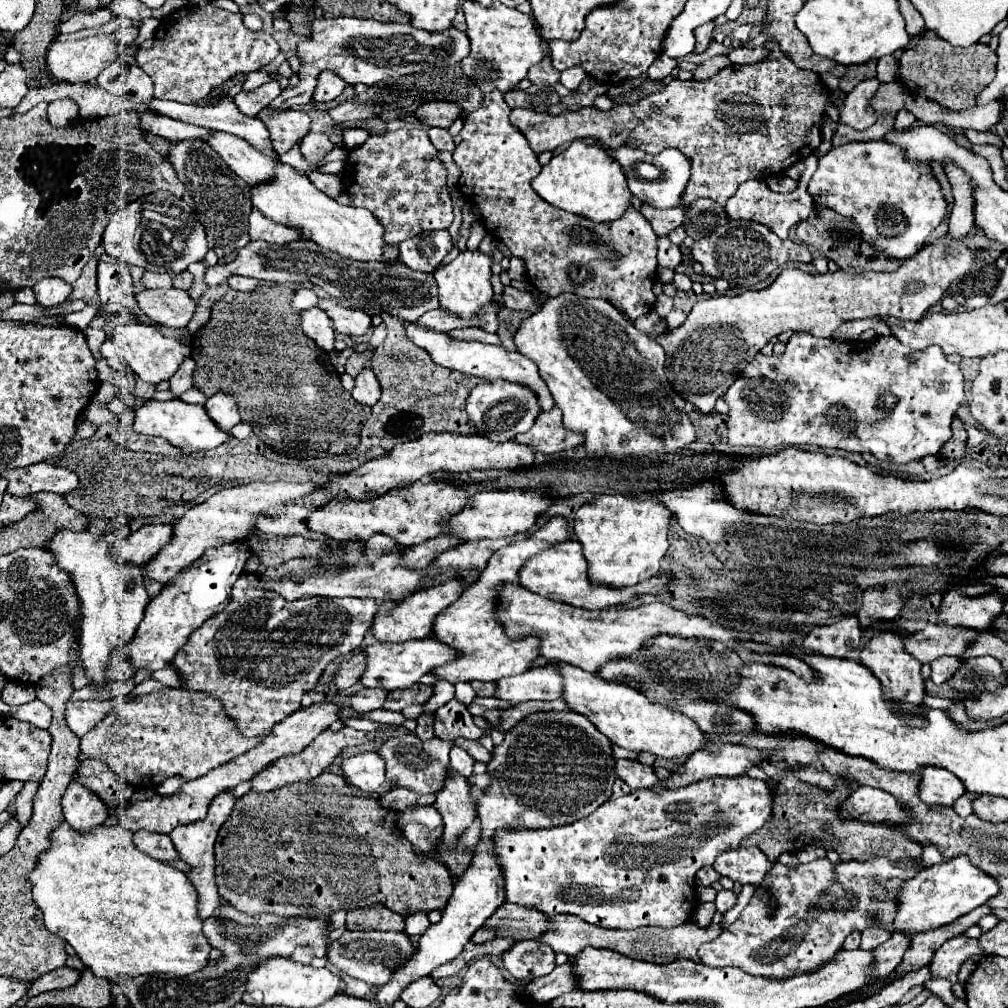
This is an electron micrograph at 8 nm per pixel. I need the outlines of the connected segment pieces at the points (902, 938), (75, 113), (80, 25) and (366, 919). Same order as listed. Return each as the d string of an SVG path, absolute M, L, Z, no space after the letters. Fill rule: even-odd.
M893 933L889 941L885 941L883 945L879 945L875 949L875 975L871 975L871 981L885 979L885 977L889 977L895 971L895 967L903 959L903 953L909 947L907 943L909 943L907 935Z
M71 97L53 101L49 103L47 117L53 127L69 127L71 123L79 121L79 105Z
M101 9L101 11L95 11L95 13L75 13L71 19L61 23L59 33L75 33L75 31L81 31L81 29L99 27L103 23L109 23L113 17L115 17L115 13L111 9Z
M383 905L355 909L347 913L345 929L349 931L403 931L405 921L401 915Z

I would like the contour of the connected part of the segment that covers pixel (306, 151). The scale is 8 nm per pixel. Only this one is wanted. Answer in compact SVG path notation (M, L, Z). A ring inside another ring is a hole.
M309 133L303 143L301 143L301 153L307 161L319 163L323 161L325 153L329 153L335 145L331 143L331 139L325 133Z

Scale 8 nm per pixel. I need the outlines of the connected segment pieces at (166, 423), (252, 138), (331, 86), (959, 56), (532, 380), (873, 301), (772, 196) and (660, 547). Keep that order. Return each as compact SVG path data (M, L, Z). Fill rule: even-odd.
M149 399L145 403L133 403L133 409L135 409L133 429L137 433L151 435L151 437L163 437L165 441L183 449L185 453L213 449L213 447L217 447L229 439L227 433L223 433L215 427L215 423L209 419L203 405L189 405L189 403L183 403L179 399L173 399L173 401Z
M237 84L230 88L227 93L227 97L219 103L213 103L213 105L185 105L185 103L175 103L175 101L165 101L165 99L151 99L149 101L149 109L155 111L157 115L165 115L165 117L171 117L171 119L177 119L177 121L183 121L183 123L191 123L191 125L199 125L199 127L207 127L207 129L213 129L213 131L223 131L223 133L231 133L231 135L237 135L245 141L249 141L253 147L257 147L259 151L263 151L265 155L273 155L275 157L275 151L271 147L271 137L269 137L269 131L265 127L265 123L261 119L255 119L255 117L247 117L243 115L237 105L233 103L233 97L242 91L243 84Z
M323 71L319 75L313 101L333 101L343 93L345 87L347 87L347 83L343 79L339 79L339 75L335 75L331 71Z
M925 31L923 39L901 55L899 81L911 91L911 95L935 101L947 111L965 111L975 107L979 93L995 79L995 65L997 55L989 45L975 43L971 47L953 47L933 31Z
M405 323L405 333L407 333L407 339L411 343L415 343L423 351L427 351L431 355L431 359L437 365L441 365L441 367L447 367L447 369L453 369L453 371L461 371L465 375L483 377L487 381L505 379L505 381L521 383L521 385L531 387L539 395L539 403L541 403L543 411L549 411L555 405L553 395L551 395L549 387L545 385L545 381L541 379L537 365L531 359L527 359L525 355L521 355L519 351L507 351L503 347L485 345L485 343L477 343L477 341L457 341L457 339L451 339L447 333L431 331L429 327L423 327L419 323Z
M953 241L951 247L943 247L941 243L933 243L923 247L915 257L901 263L901 267L893 273L825 273L825 275L809 275L801 269L783 269L779 277L761 291L745 291L737 297L711 297L705 301L697 301L687 315L687 321L673 331L665 331L655 337L665 349L667 363L667 379L673 389L687 401L691 401L701 413L711 413L715 409L715 401L735 383L735 379L743 373L745 365L775 337L785 331L809 331L815 337L831 337L831 333L845 321L865 319L865 317L897 317L903 321L919 321L929 307L939 303L939 299L947 293L949 285L963 277L973 261L977 259L975 251L967 247L965 241Z
M809 155L805 159L805 175L801 177L799 181L799 187L793 191L793 193L773 193L765 181L761 179L751 179L747 183L741 183L737 193L727 201L725 205L725 213L729 219L749 219L749 221L757 221L757 223L763 223L767 225L779 239L787 239L789 235L789 229L793 225L797 225L799 221L807 219L807 215L811 213L811 207L813 207L813 199L811 195L807 193L807 183L811 179L811 175L815 173L817 169L817 157L815 155Z
M602 494L594 503L583 505L575 513L575 537L583 545L591 583L623 589L655 577L669 547L669 521L671 513L665 505L655 499L642 499L629 494Z

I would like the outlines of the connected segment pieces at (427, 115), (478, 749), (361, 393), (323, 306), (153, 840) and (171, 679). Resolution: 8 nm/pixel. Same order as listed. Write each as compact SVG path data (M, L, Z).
M433 101L433 103L423 103L421 107L417 107L415 115L419 117L419 121L423 125L429 127L443 127L449 129L453 125L453 121L457 119L461 107L455 103L447 103L447 101Z
M457 739L455 741L455 745L459 745L459 747L463 747L473 759L477 759L477 761L483 761L483 763L489 763L489 759L491 759L491 753L479 743L479 741L471 741L471 739Z
M363 369L357 375L351 395L359 405L367 405L367 407L373 407L379 401L381 387L379 387L379 381L371 369Z
M321 299L317 305L321 311L329 315L335 325L335 331L343 335L365 335L369 329L369 315L361 309L347 309L331 299Z
M141 829L133 834L133 843L139 845L139 849L151 855L153 859L159 859L159 861L179 859L169 835L157 835L157 833Z
M167 665L165 669L153 672L151 678L155 681L165 683L169 687L179 687L181 685L181 677L177 677L177 673L171 669L171 665Z

